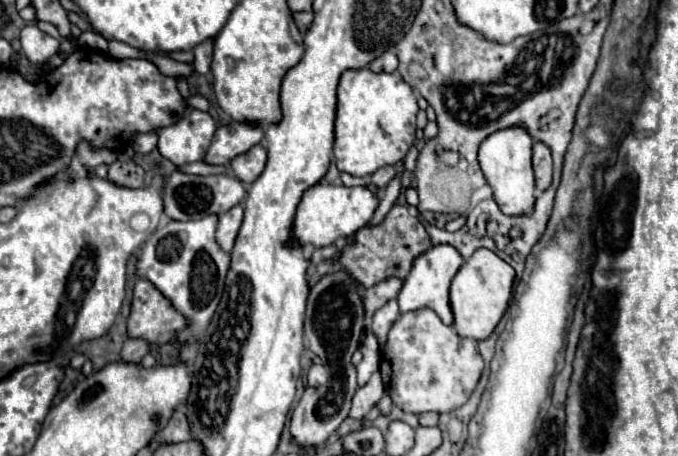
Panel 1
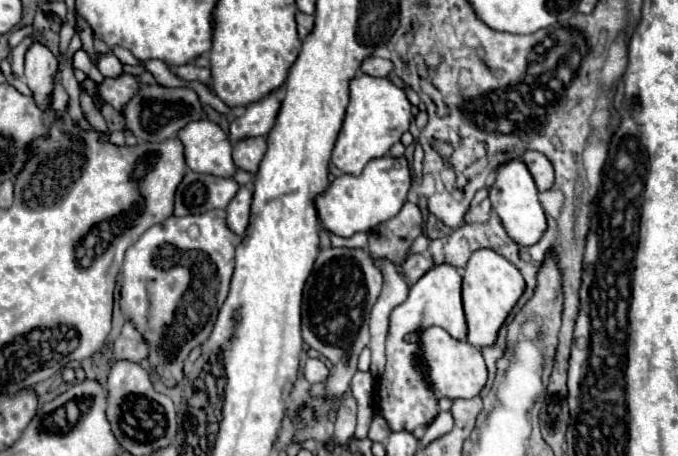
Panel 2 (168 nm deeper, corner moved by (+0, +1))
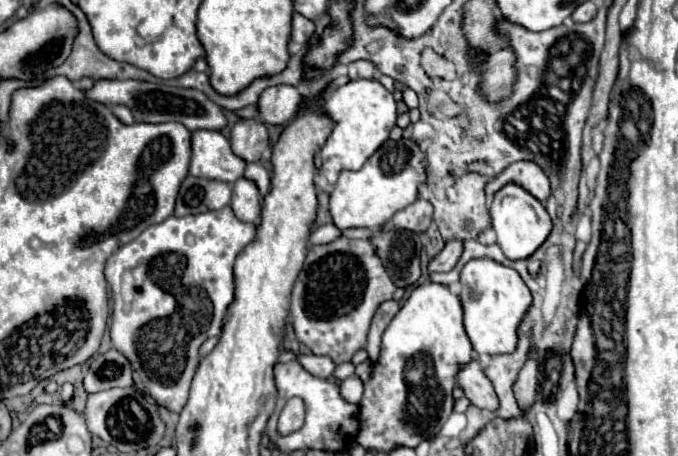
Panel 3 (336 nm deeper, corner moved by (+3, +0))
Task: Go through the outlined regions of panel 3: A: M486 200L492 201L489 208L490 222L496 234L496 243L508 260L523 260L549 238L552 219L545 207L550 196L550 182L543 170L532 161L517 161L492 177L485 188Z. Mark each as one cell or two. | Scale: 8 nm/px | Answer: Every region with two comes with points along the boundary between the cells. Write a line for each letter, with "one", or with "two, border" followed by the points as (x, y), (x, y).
A: two, border (492, 199), (493, 195), (503, 185), (512, 183), (520, 185), (544, 204)

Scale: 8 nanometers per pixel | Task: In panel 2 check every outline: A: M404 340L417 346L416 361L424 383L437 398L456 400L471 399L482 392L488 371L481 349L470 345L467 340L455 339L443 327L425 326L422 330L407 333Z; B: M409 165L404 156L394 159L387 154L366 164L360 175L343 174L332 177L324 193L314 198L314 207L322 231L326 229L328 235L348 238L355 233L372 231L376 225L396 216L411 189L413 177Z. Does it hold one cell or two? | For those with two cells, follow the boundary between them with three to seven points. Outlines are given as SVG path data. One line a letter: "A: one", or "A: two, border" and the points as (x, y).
A: one
B: one

